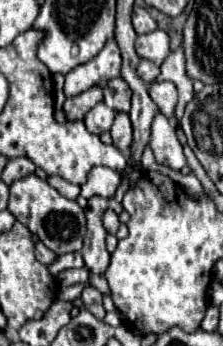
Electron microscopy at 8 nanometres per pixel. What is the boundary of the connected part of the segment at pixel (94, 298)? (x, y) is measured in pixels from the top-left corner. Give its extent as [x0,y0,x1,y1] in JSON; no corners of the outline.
[80,285,106,321]

